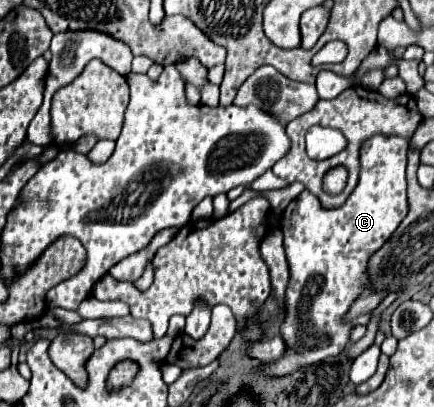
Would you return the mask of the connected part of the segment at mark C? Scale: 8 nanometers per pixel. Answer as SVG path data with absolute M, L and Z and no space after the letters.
M374 136L374 140L364 142L360 152L360 182L344 206L324 210L316 196L304 190L282 212L280 224L290 264L290 286L286 292L288 310L282 322L282 336L288 344L288 352L274 364L268 364L268 374L282 376L304 364L316 364L328 356L338 356L348 344L350 328L368 322L368 314L352 320L352 324L344 324L342 318L352 300L356 300L368 284L368 256L392 236L400 220L408 214L406 154L406 138Z

